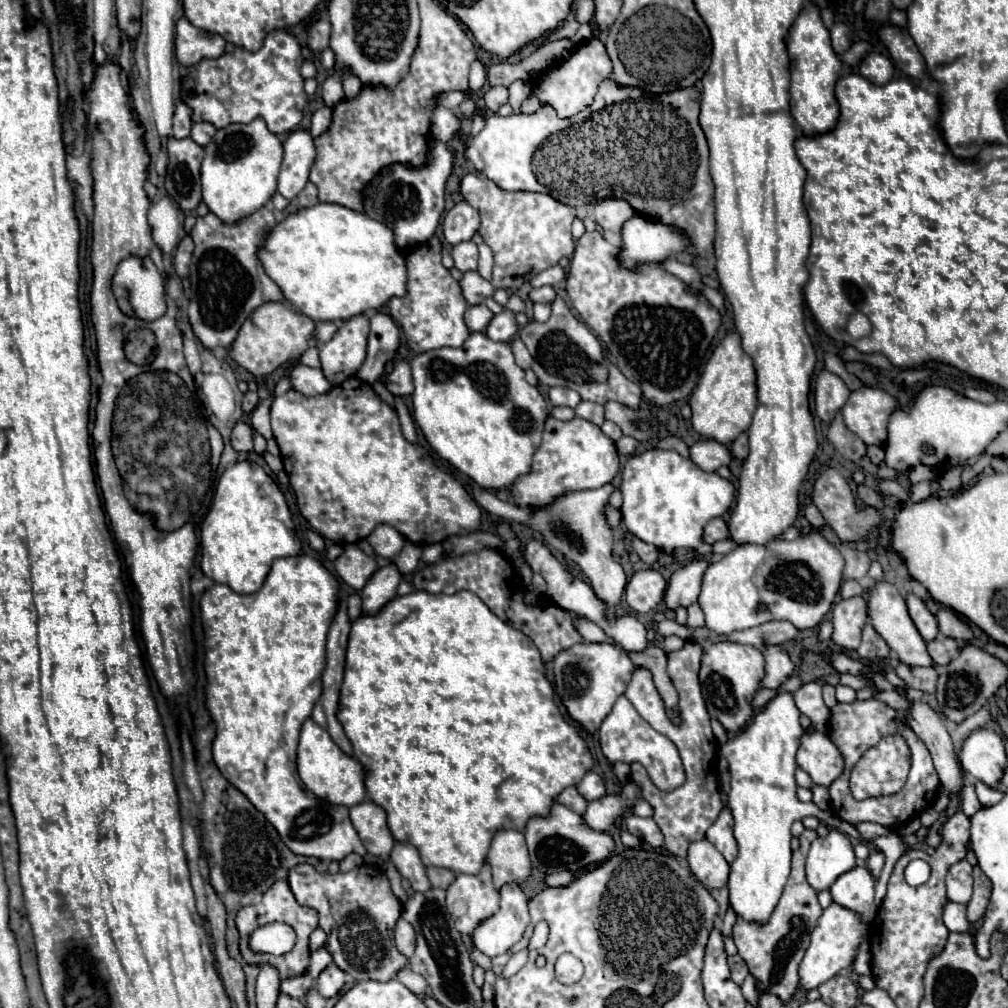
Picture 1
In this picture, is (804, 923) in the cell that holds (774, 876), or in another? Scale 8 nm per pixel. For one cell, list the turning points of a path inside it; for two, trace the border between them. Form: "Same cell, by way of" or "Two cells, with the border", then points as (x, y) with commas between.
Two cells, with the border (737, 917), (743, 918), (748, 922), (757, 922), (759, 925), (765, 924), (770, 919), (788, 881), (793, 851)

